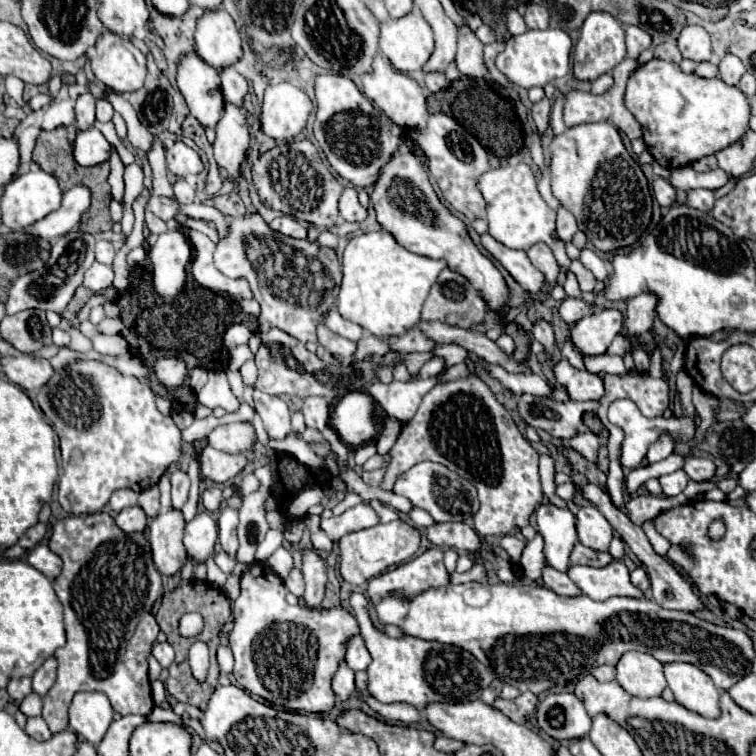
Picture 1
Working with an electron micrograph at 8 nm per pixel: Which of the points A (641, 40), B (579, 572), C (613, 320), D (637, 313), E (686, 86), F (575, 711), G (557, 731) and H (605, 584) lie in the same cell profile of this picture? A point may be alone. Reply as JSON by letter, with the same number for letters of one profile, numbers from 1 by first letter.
{"A":1,"B":2,"C":3,"D":4,"E":5,"F":6,"G":6,"H":2}

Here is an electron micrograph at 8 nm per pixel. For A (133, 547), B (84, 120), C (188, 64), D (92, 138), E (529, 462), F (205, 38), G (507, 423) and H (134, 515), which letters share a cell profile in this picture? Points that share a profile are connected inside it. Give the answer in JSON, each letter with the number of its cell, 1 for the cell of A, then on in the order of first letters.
{"A":1,"B":2,"C":3,"D":4,"E":5,"F":6,"G":5,"H":7}

